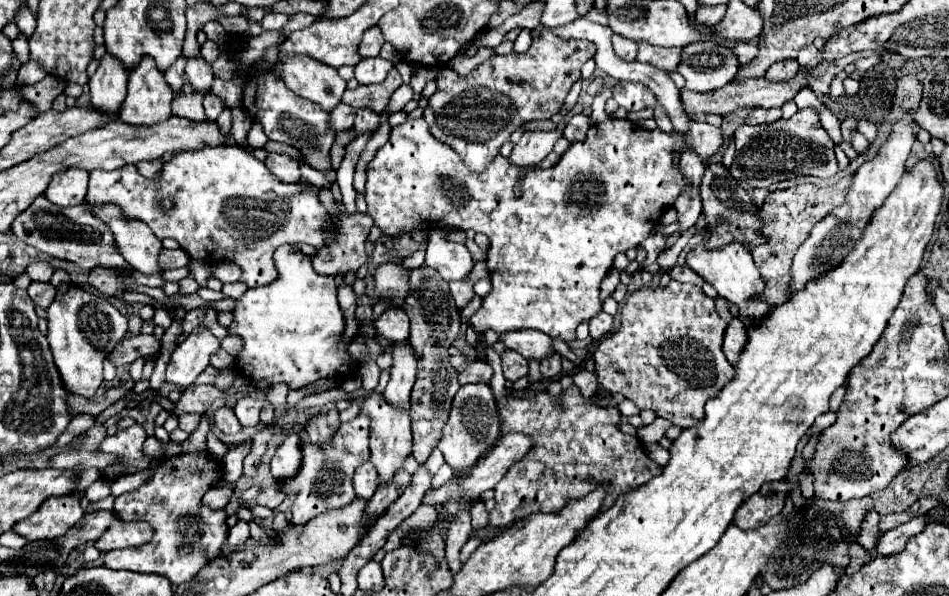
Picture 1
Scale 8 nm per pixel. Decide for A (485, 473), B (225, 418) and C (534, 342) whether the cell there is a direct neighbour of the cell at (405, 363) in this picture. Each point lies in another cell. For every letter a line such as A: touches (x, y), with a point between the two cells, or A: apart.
A: apart
B: apart
C: apart

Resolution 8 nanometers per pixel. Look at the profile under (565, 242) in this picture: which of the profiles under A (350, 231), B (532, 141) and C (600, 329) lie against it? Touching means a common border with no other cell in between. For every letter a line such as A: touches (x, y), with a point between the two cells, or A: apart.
A: touches (371, 218)
B: touches (513, 164)
C: touches (593, 315)

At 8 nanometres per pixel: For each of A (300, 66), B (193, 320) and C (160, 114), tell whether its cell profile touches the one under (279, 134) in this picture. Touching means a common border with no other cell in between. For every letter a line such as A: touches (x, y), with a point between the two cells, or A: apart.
A: touches (298, 94)
B: apart
C: apart

